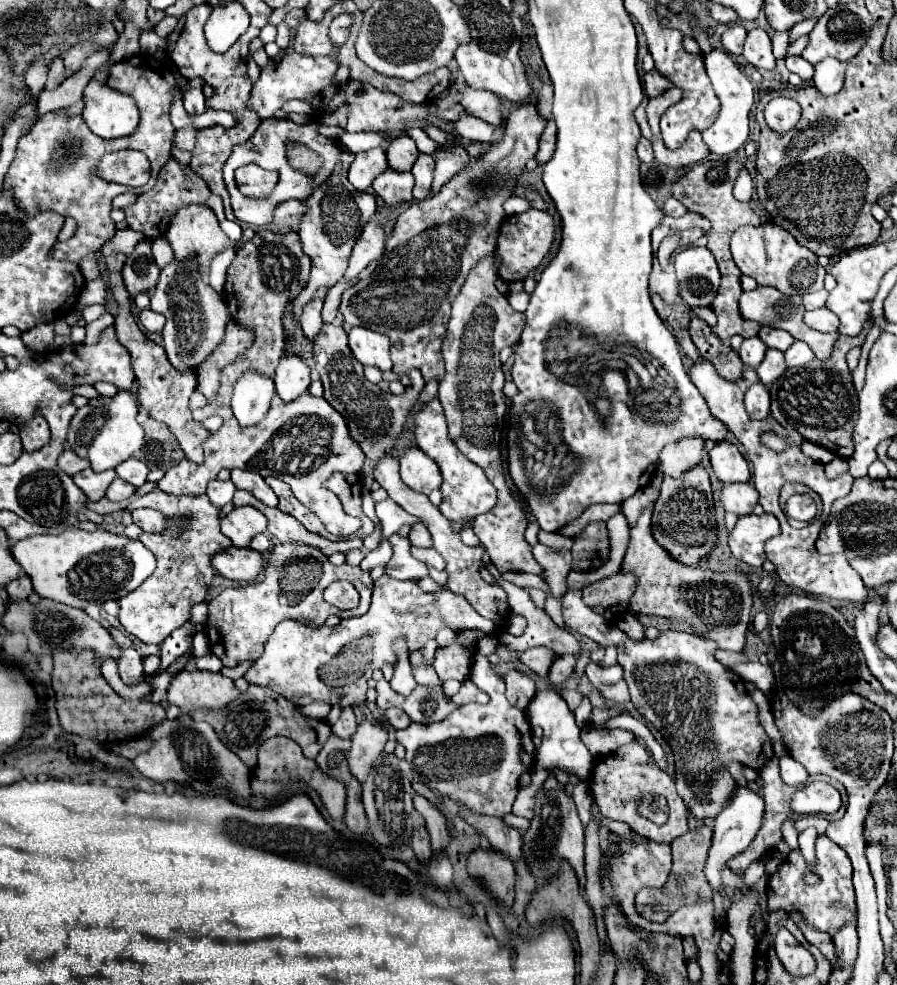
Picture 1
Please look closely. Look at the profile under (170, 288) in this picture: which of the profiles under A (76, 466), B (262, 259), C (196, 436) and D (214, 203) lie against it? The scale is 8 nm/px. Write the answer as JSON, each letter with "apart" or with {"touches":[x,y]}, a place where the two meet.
{"A":"apart","B":{"touches":[227,306]},"C":{"touches":[172,364]},"D":{"touches":[213,212]}}

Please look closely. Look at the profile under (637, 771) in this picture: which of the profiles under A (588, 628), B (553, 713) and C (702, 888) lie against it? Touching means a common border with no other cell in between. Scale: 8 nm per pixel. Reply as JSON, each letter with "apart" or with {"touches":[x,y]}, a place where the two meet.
{"A":{"touches":[682,797]},"B":{"touches":[591,769]},"C":{"touches":[679,836]}}

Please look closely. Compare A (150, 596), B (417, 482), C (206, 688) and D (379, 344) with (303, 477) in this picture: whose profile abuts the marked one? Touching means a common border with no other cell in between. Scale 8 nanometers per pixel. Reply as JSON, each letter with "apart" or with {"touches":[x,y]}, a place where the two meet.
{"A":{"touches":[186,494]},"B":"apart","C":"apart","D":"apart"}

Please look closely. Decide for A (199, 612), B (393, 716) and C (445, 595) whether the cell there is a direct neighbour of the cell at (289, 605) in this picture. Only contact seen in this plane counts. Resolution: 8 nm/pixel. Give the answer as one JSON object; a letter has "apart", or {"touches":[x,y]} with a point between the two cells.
{"A":{"touches":[208,610]},"B":"apart","C":{"touches":[279,623]}}

